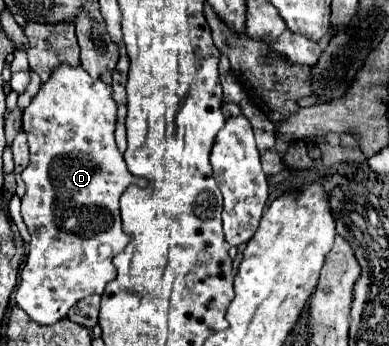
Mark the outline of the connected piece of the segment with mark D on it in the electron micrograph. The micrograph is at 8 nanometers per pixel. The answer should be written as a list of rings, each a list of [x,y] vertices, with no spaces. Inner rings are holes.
[[[58,66],[50,78],[40,86],[30,106],[24,110],[24,132],[28,136],[30,164],[22,172],[26,182],[26,196],[22,200],[22,218],[32,236],[26,266],[20,274],[16,290],[16,304],[40,324],[54,324],[66,318],[68,310],[90,294],[102,294],[106,284],[116,278],[112,258],[124,250],[128,236],[120,226],[118,198],[134,182],[128,174],[126,162],[116,148],[116,102],[112,100],[112,88],[104,82],[82,74],[82,68]]]

